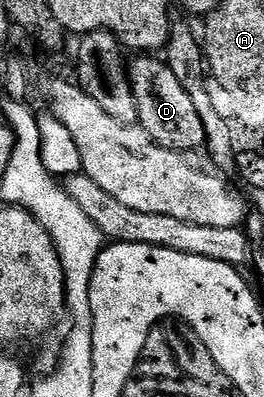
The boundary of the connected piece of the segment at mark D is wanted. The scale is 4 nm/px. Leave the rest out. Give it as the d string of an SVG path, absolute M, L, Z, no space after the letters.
M136 55L128 65L128 81L132 85L132 94L136 104L136 121L164 149L172 149L176 153L203 150L204 128L198 110L190 100L190 95L178 83L174 71L170 71L167 60L156 55Z

